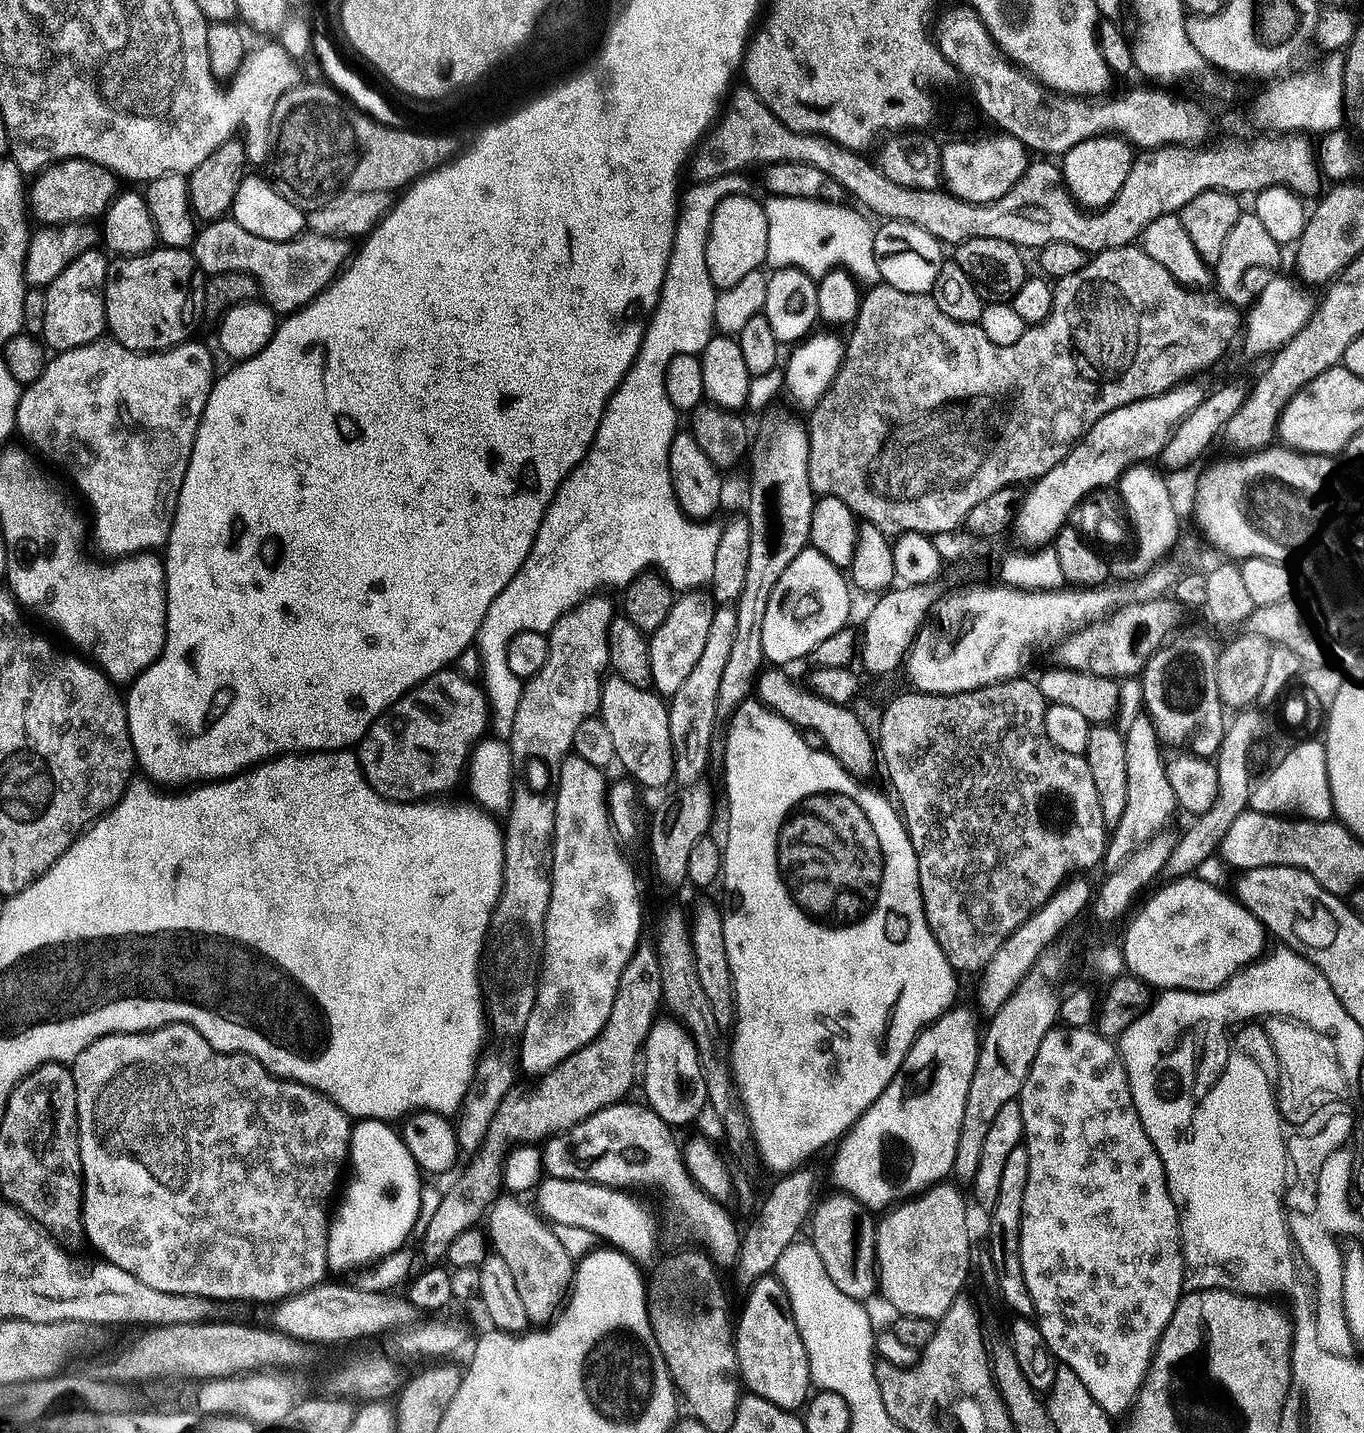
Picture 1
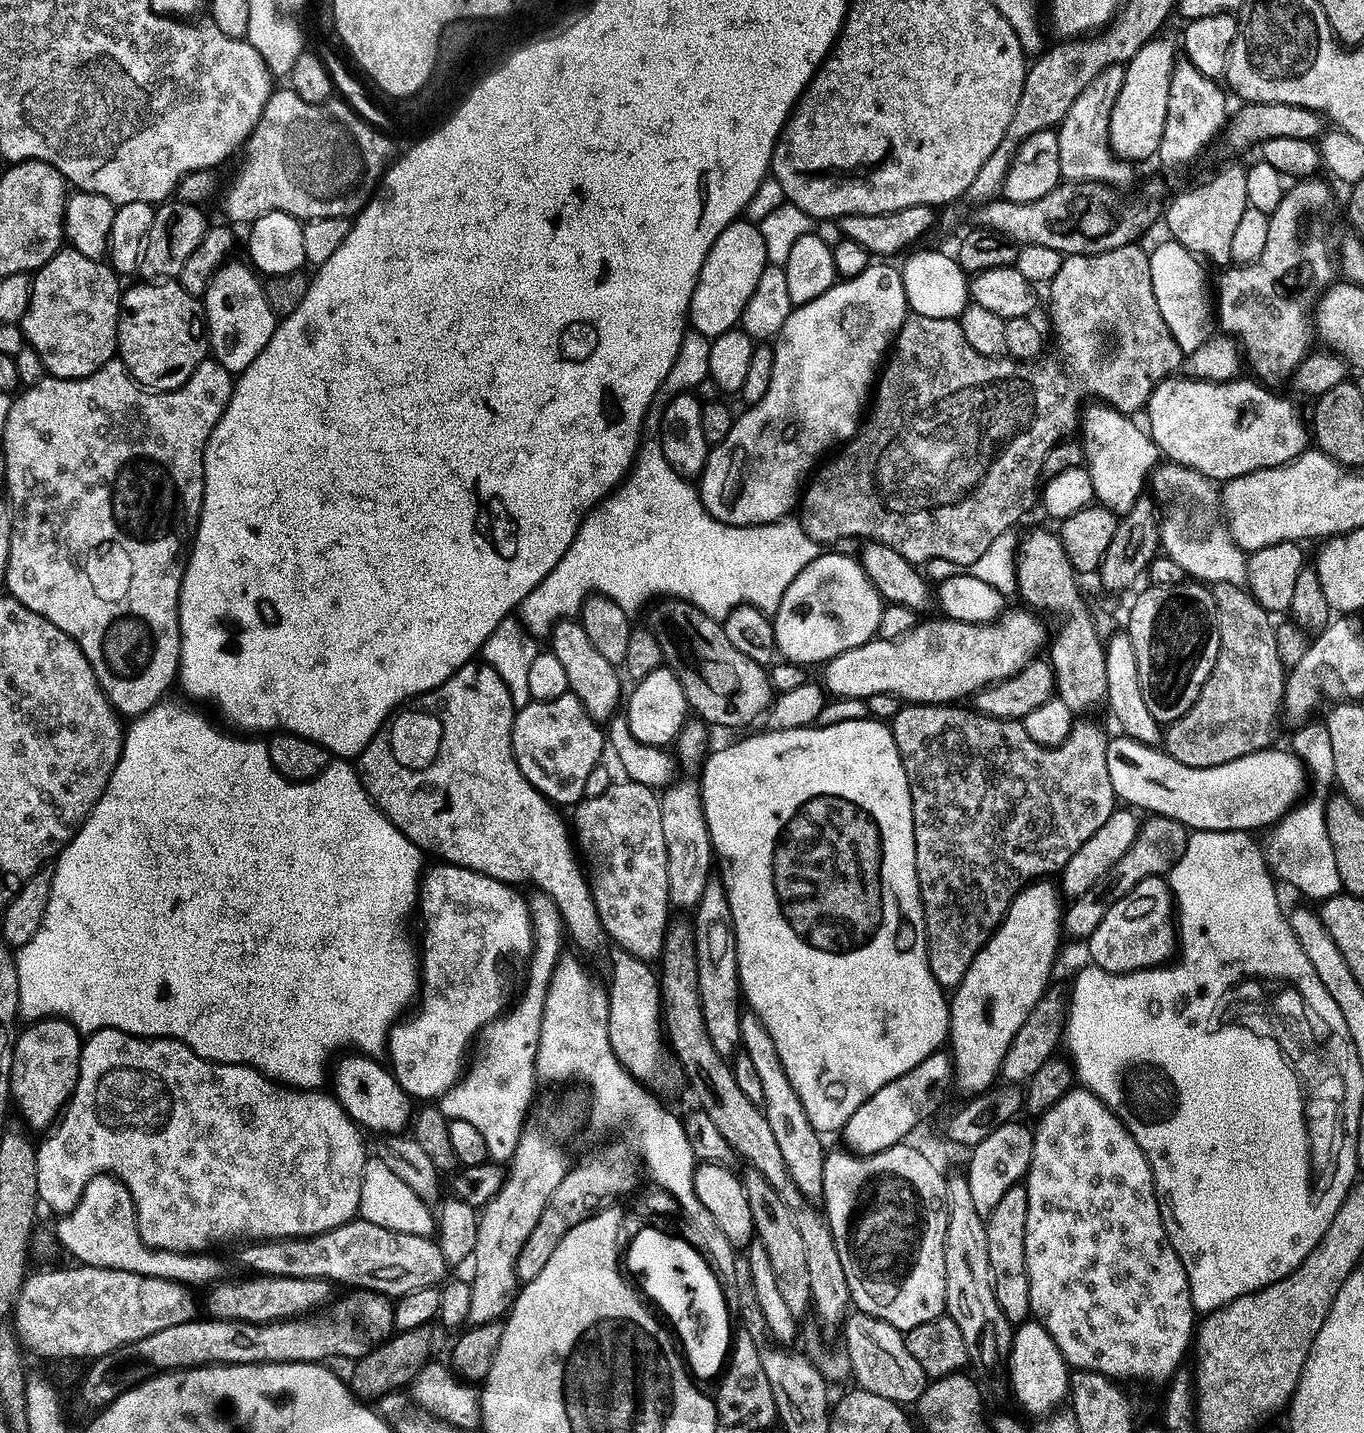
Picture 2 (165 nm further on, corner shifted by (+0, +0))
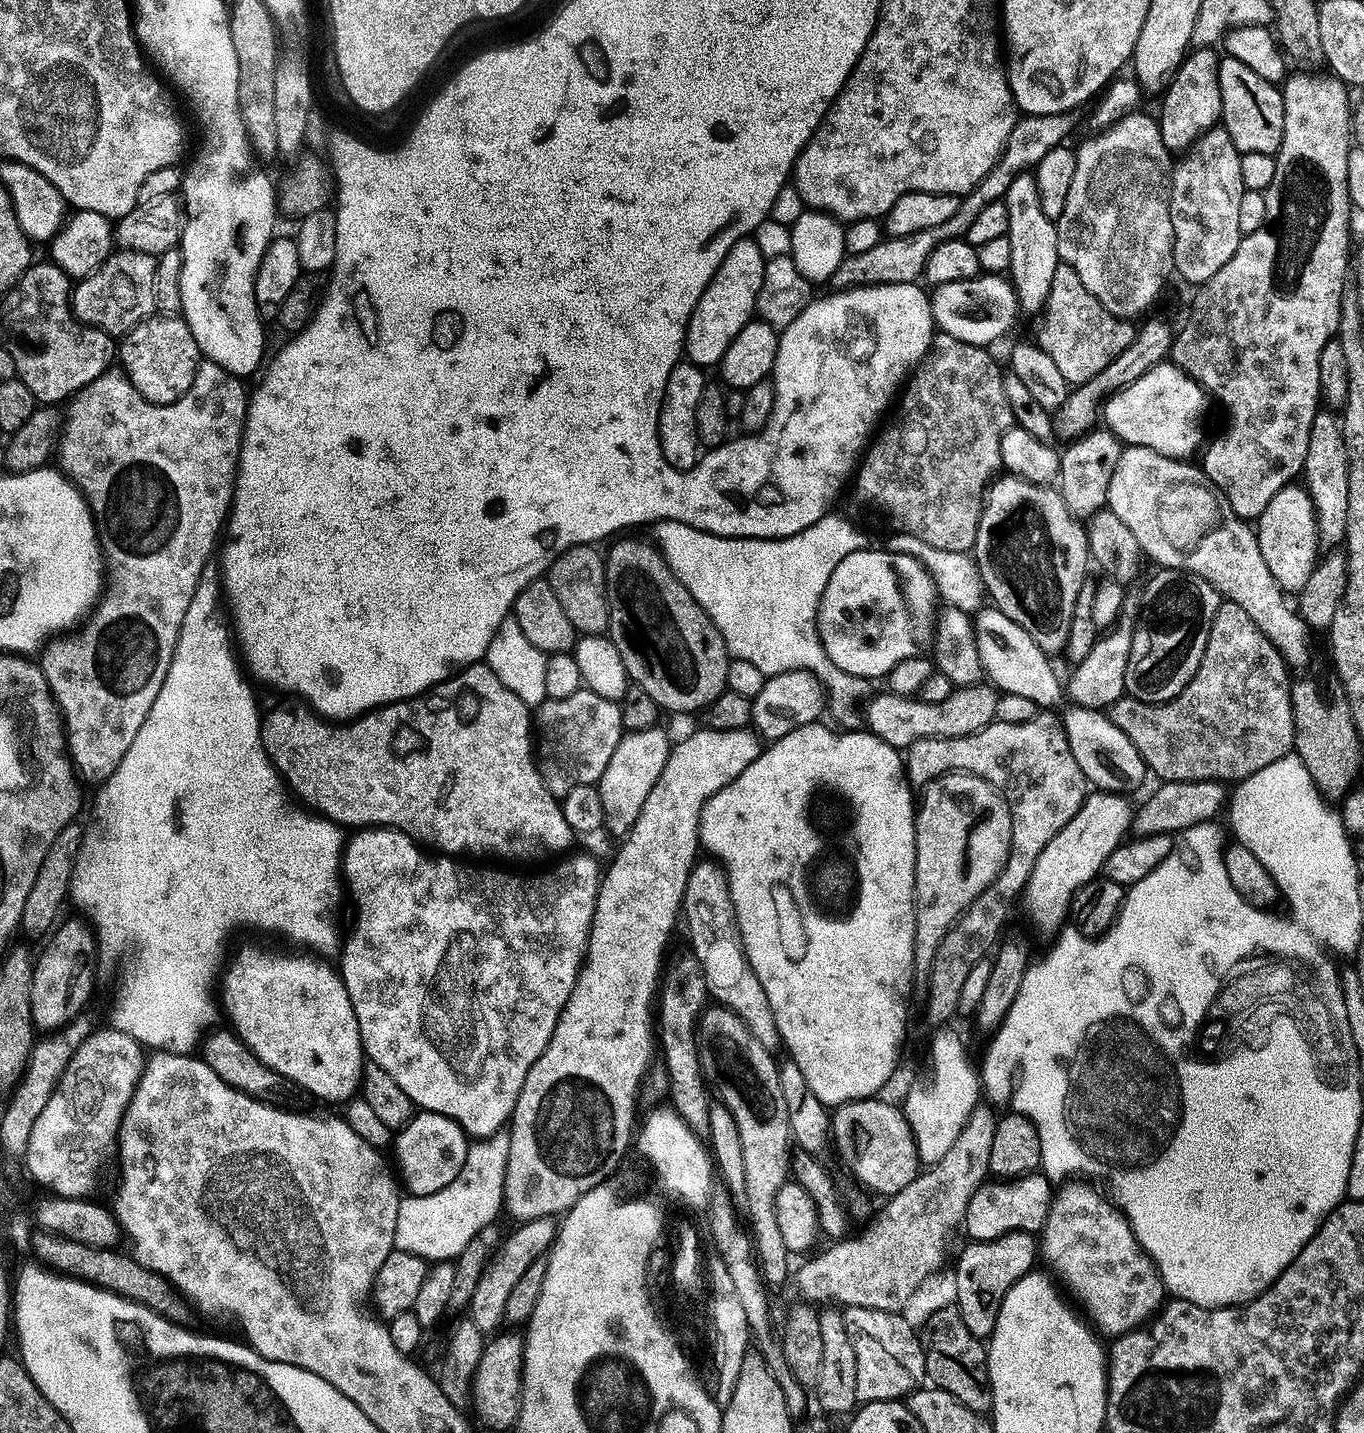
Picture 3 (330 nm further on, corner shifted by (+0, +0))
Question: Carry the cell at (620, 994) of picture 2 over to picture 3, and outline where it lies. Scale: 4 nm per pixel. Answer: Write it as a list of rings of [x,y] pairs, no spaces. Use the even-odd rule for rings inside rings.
[[[481,662],[463,669],[451,680],[414,700],[389,704],[387,708],[378,708],[375,712],[351,722],[335,724],[317,716],[307,706],[299,707],[276,708],[269,716],[267,713],[266,719],[260,725],[260,737],[264,748],[285,785],[290,789],[291,795],[296,798],[301,796],[309,809],[315,810],[327,820],[333,820],[345,830],[394,828],[448,858],[460,858],[463,857],[463,852],[469,852],[472,856],[497,856],[500,860],[536,860],[539,856],[556,856],[559,852],[566,851],[572,840],[574,841],[574,833],[570,822],[566,822],[561,801],[553,796],[552,791],[546,786],[534,759],[533,709],[525,706],[518,694],[510,694],[510,690],[502,686],[502,682],[498,682],[498,674],[494,674],[494,670],[490,670],[487,663]]]

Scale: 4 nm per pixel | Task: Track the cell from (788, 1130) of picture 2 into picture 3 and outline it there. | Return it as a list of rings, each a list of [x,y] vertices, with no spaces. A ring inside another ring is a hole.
[[[704,858],[692,869],[684,895],[682,920],[688,923],[688,932],[692,935],[692,952],[700,959],[698,968],[708,987],[709,997],[719,1007],[728,1008],[735,1016],[742,1018],[750,1034],[754,1034],[754,1038],[758,1038],[758,1042],[762,1042],[768,1052],[779,1053],[782,1041],[778,1018],[774,1018],[774,1006],[770,1006],[770,998],[766,998],[766,990],[762,990],[762,982],[758,982],[754,966],[750,966],[732,901],[728,873],[724,871],[723,864],[712,858]]]

